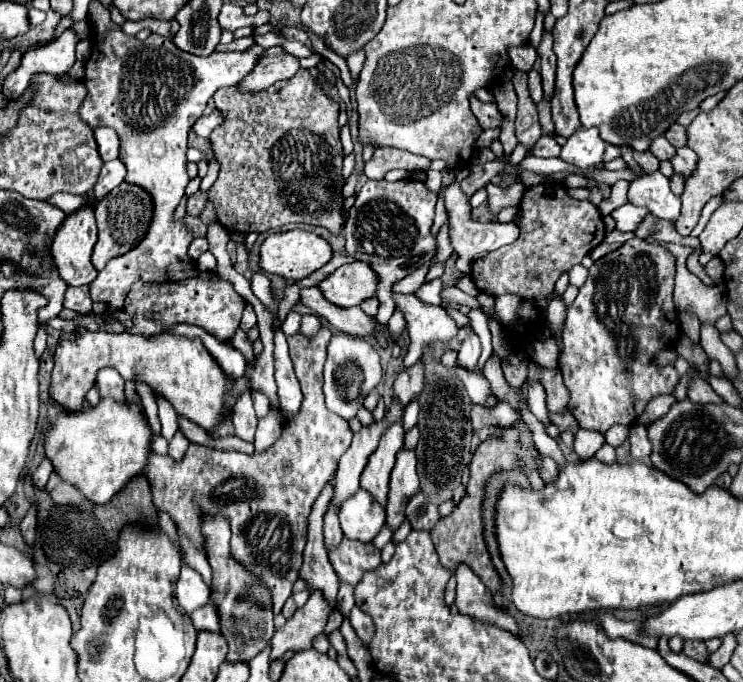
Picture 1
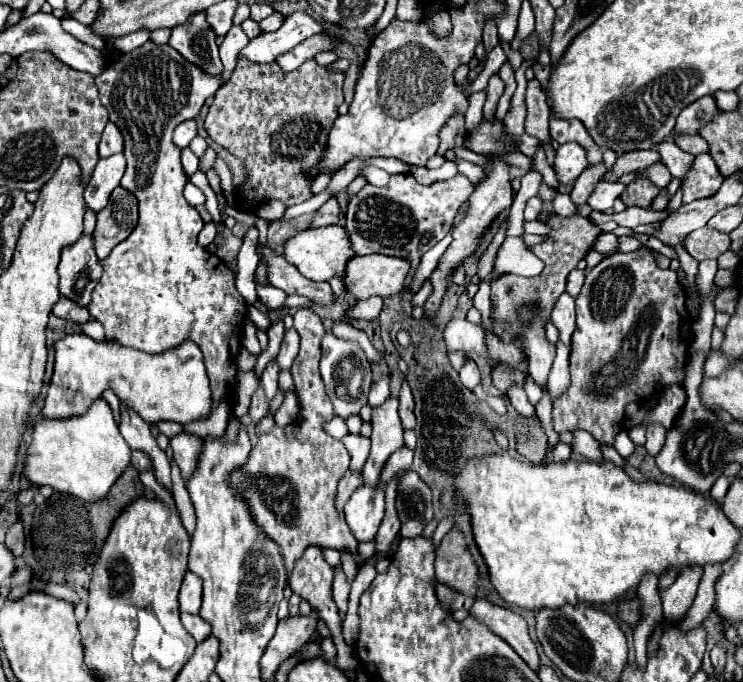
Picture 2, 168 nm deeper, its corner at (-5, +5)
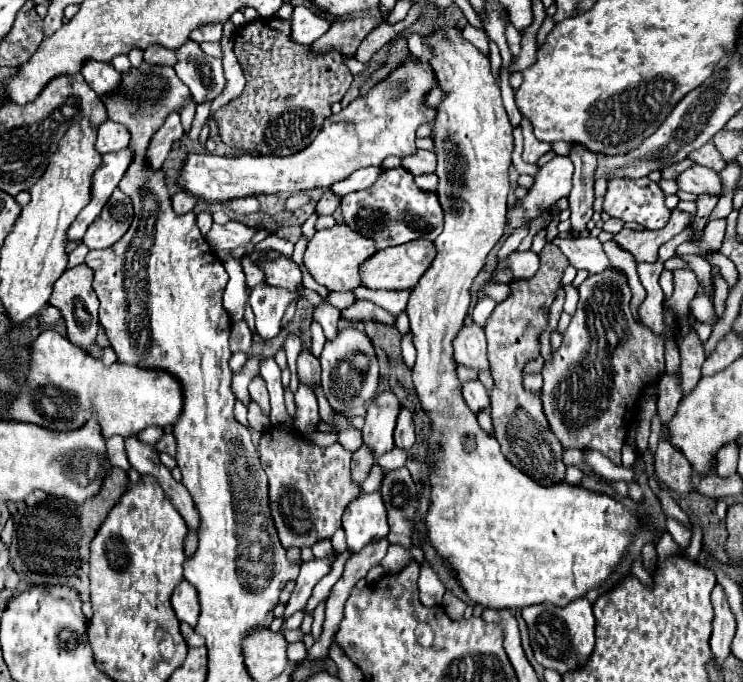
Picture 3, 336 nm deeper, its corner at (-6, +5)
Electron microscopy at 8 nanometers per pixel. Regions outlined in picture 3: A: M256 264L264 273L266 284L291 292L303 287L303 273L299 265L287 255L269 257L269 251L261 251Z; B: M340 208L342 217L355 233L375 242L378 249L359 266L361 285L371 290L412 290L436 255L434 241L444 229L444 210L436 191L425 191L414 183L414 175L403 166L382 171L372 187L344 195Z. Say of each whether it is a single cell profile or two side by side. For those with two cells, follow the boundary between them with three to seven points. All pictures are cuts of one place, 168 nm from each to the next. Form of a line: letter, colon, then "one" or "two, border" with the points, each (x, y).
A: one
B: two, border (433, 242), (420, 237), (403, 244), (386, 246), (378, 250)

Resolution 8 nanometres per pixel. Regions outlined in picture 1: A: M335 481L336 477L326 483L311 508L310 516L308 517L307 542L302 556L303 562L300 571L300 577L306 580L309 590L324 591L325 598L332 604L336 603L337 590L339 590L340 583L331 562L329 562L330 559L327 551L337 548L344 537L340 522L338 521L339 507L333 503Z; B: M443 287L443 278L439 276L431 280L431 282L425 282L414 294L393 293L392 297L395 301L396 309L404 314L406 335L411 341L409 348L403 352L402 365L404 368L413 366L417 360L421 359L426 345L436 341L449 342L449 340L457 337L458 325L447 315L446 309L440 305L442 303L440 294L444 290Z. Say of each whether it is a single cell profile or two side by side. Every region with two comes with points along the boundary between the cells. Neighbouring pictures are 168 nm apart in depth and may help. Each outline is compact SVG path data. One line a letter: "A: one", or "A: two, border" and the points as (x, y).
A: two, border (332, 502), (327, 506), (323, 516), (323, 544), (327, 550)
B: two, border (414, 294), (426, 303), (439, 305)

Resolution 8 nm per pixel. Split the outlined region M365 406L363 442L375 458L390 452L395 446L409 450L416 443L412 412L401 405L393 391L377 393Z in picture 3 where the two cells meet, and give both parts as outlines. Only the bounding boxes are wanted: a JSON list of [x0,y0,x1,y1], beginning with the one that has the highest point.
[[363,390,402,458],[394,406,416,450]]

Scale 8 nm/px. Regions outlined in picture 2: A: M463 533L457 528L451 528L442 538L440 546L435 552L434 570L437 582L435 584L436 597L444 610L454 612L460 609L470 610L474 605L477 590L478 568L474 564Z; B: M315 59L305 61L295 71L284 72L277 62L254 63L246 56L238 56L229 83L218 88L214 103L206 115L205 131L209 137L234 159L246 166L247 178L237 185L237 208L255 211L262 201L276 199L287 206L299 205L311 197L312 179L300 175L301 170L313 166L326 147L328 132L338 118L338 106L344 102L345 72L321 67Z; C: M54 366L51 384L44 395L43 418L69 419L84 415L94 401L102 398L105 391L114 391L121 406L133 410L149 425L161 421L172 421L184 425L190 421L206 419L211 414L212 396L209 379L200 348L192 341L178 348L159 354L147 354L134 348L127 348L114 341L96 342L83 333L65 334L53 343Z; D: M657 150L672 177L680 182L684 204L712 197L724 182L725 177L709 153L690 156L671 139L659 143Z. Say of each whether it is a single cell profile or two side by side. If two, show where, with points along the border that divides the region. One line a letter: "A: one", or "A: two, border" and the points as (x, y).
A: two, border (436, 583), (440, 582), (467, 596), (474, 597)
B: one
C: one
D: two, border (695, 156), (689, 170), (685, 174), (681, 187)

